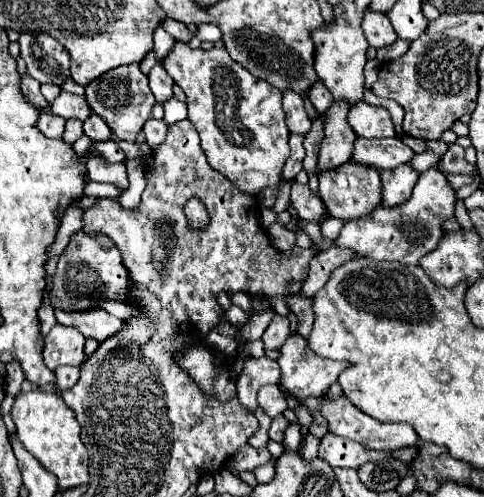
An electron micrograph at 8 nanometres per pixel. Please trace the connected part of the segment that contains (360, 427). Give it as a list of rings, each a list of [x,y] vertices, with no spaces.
[[[345,395],[337,397],[335,401],[327,401],[323,397],[311,397],[311,399],[307,399],[305,405],[311,411],[319,411],[325,417],[325,421],[329,423],[329,431],[333,435],[357,441],[357,443],[361,443],[361,445],[365,445],[369,449],[377,449],[377,451],[383,451],[383,449],[403,449],[403,447],[413,447],[419,441],[417,433],[407,423],[381,423],[381,421],[375,421],[373,417],[369,417],[361,409],[357,409]]]

